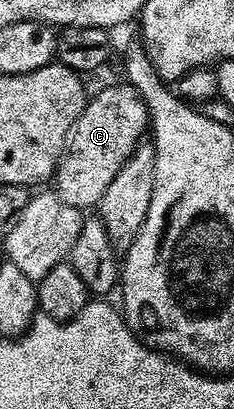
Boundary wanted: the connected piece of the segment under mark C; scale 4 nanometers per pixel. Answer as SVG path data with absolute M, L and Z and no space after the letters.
M107 83L101 94L87 99L86 109L66 137L66 149L52 177L53 191L73 208L89 210L93 204L94 207L101 205L104 190L108 190L112 178L116 178L120 166L124 166L132 150L143 143L145 136L142 135L147 135L149 122L146 104L131 84Z

